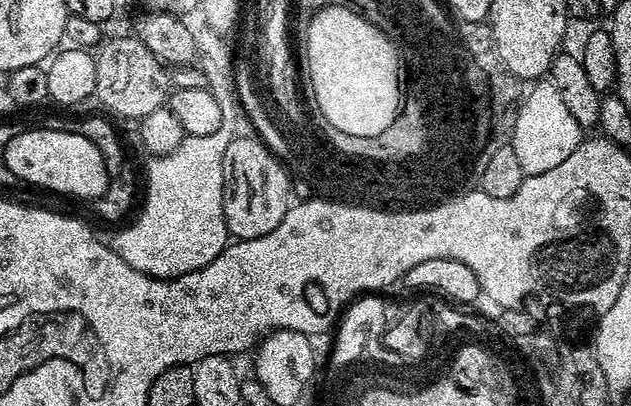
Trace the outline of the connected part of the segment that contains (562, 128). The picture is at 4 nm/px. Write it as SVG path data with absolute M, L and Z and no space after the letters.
M550 81L537 82L533 87L536 88L529 95L527 92L519 104L510 136L510 146L523 161L525 175L546 173L546 169L566 161L566 157L570 157L570 153L574 153L582 141L582 129L578 121L574 121L570 109L566 109L566 101L562 101L560 90Z

